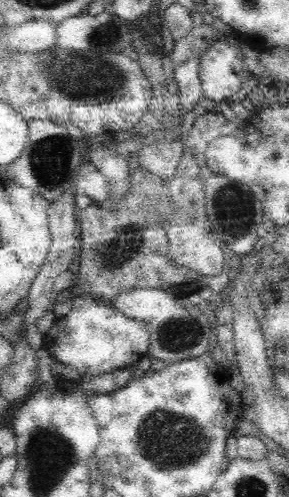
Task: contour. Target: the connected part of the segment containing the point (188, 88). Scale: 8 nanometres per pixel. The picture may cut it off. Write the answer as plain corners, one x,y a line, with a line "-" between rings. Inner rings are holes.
193,55
183,64
174,67
174,79
179,85
179,95
181,95
181,109
183,116
193,109
197,100
203,96
201,75
201,65
199,65
199,55

